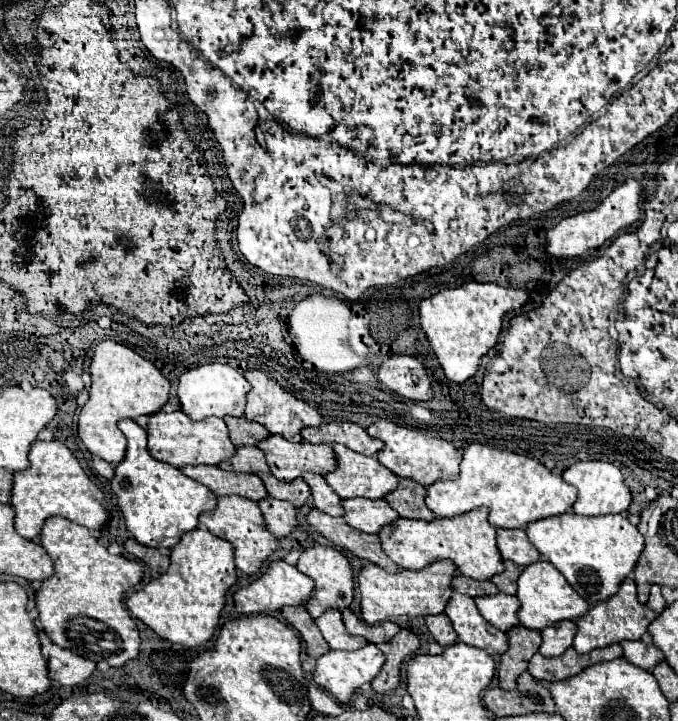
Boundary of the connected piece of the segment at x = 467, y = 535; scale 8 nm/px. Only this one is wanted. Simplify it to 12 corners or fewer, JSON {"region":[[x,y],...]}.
{"region":[[486,508],[432,522],[400,518],[378,536],[406,570],[452,560],[460,574],[504,572]]}

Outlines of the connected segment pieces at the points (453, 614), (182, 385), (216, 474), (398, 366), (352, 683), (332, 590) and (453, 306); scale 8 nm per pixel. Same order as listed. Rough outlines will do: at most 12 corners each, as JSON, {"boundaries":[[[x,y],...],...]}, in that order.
{"boundaries":[[[454,594],[444,612],[460,642],[490,654],[508,636],[480,616],[474,598]],[[228,364],[180,376],[190,420],[244,416],[248,380]],[[182,468],[216,496],[236,494],[254,502],[268,496],[256,474],[222,468]],[[390,356],[378,378],[408,400],[432,400],[414,356]],[[376,644],[318,658],[314,682],[338,702],[380,674]],[[312,546],[296,566],[316,582],[310,616],[354,600],[350,560],[332,546]],[[466,282],[420,304],[448,380],[466,382],[528,290]]]}

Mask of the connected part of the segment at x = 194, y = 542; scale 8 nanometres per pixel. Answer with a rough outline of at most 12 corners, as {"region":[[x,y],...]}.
{"region":[[182,536],[126,606],[160,638],[206,648],[238,580],[234,546]]}

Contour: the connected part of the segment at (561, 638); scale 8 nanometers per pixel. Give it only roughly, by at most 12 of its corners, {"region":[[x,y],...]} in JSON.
{"region":[[576,622],[544,628],[540,654],[562,656],[572,646]]}

